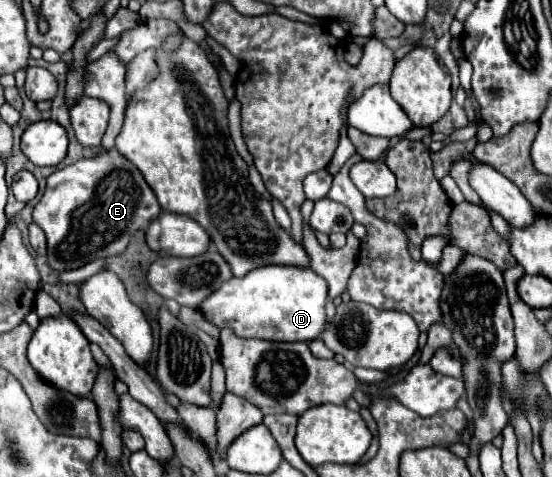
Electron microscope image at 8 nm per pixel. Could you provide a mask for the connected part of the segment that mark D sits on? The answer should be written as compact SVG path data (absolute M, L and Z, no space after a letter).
M269 265L249 271L245 277L233 277L207 297L199 311L219 329L231 329L243 339L263 341L313 341L325 329L327 281L313 269L289 269Z

